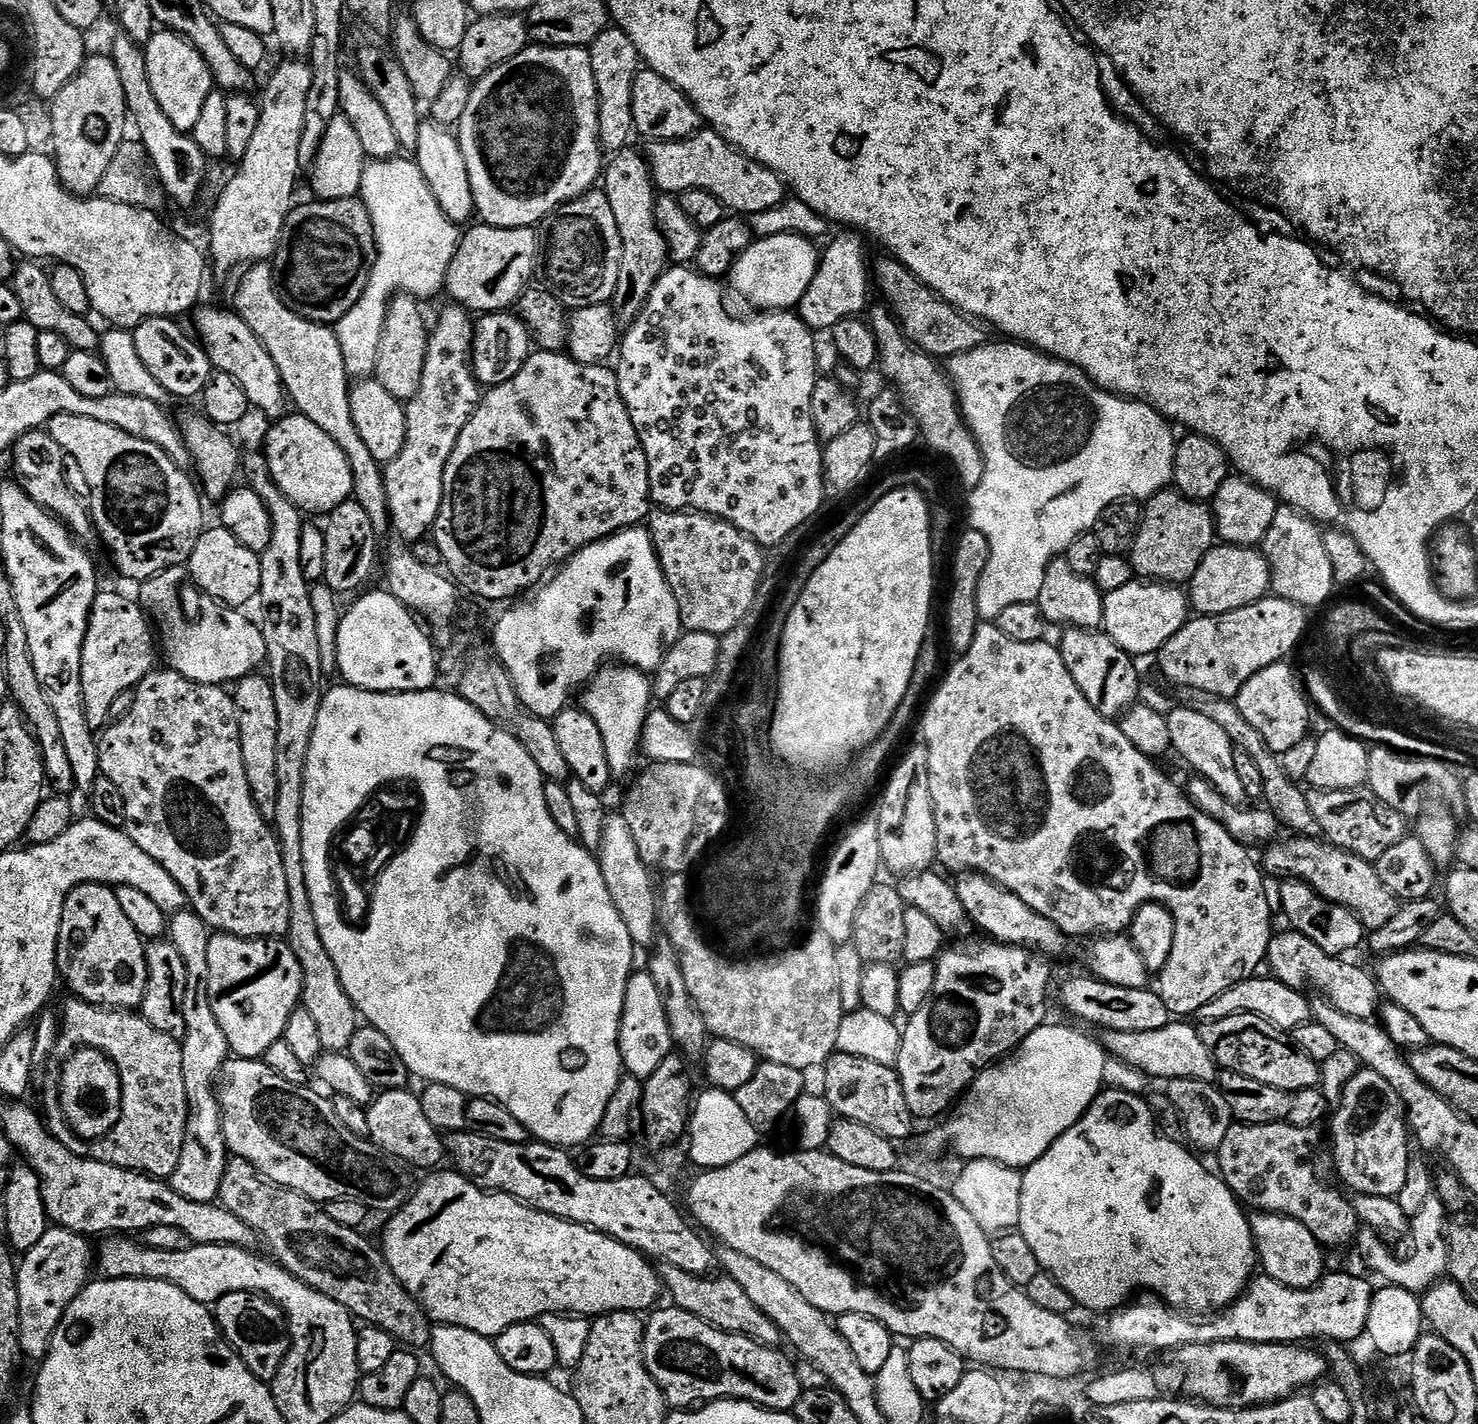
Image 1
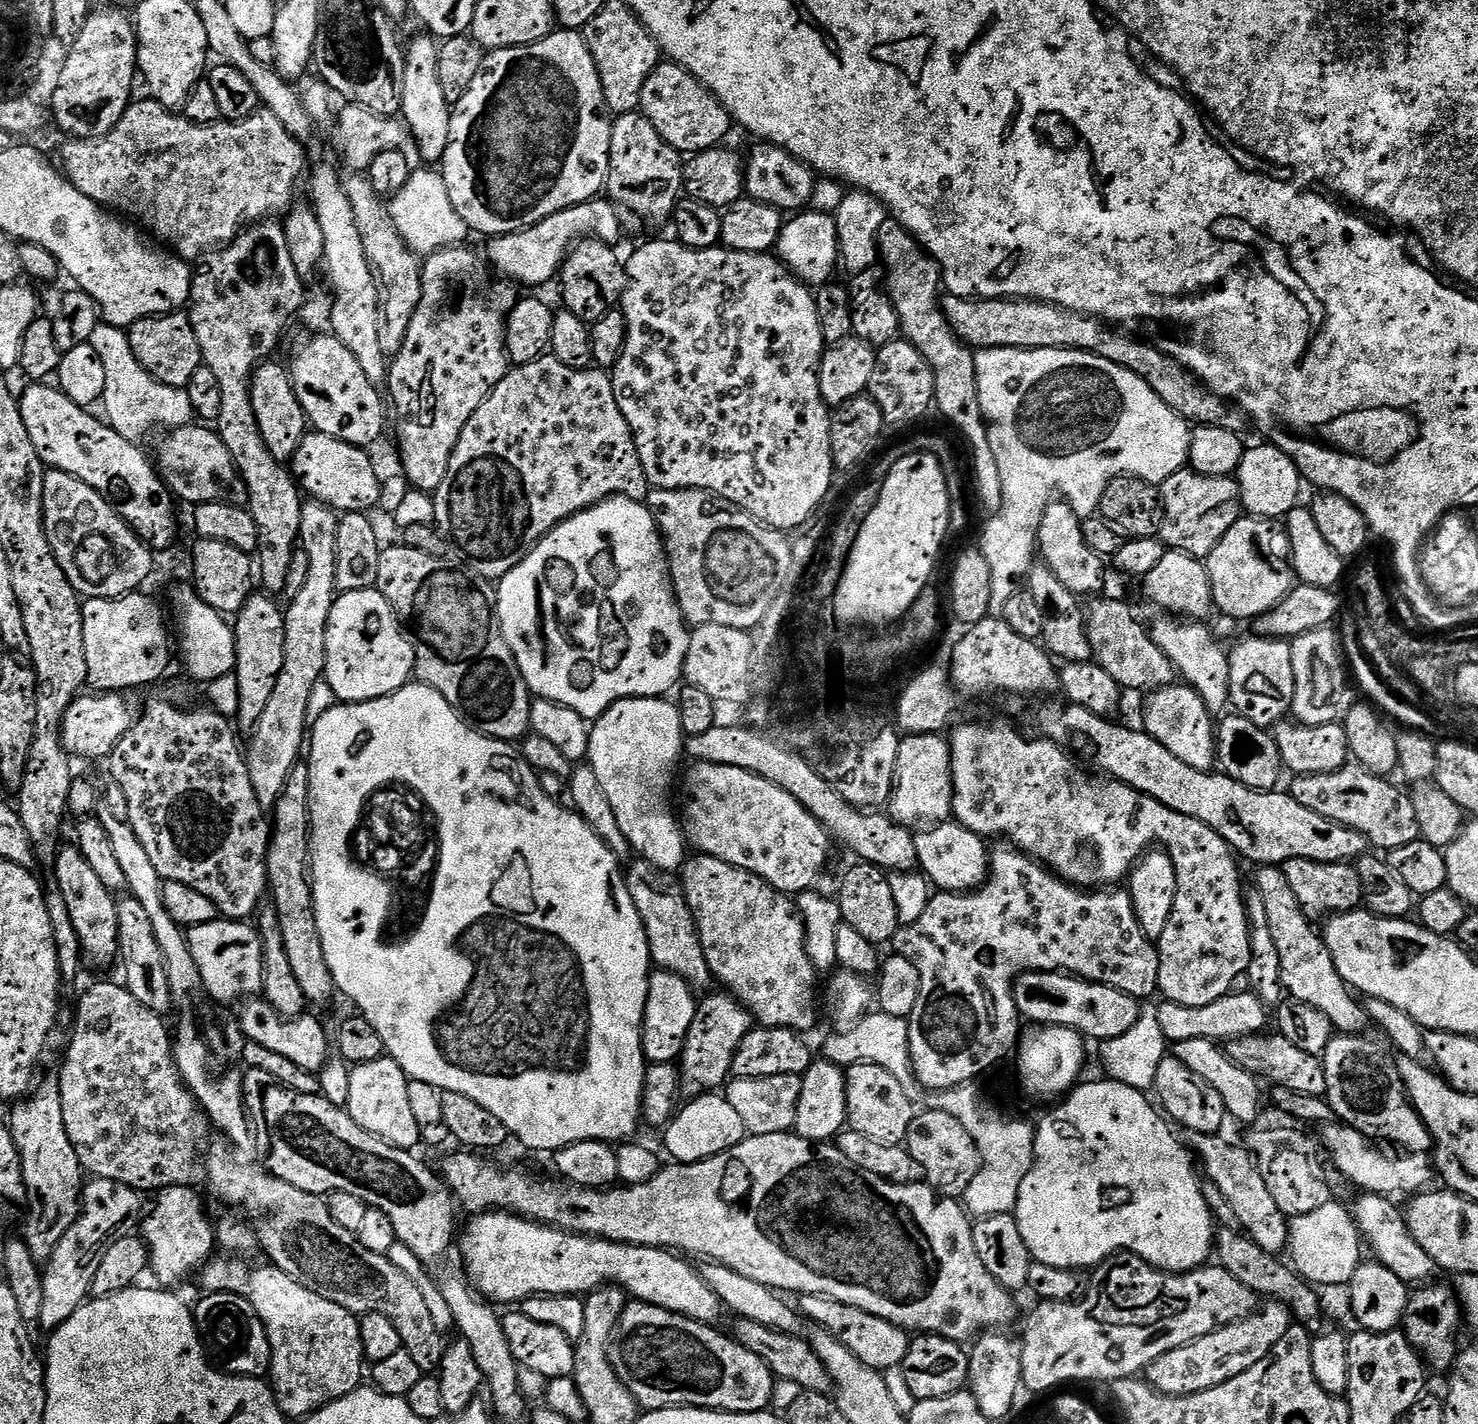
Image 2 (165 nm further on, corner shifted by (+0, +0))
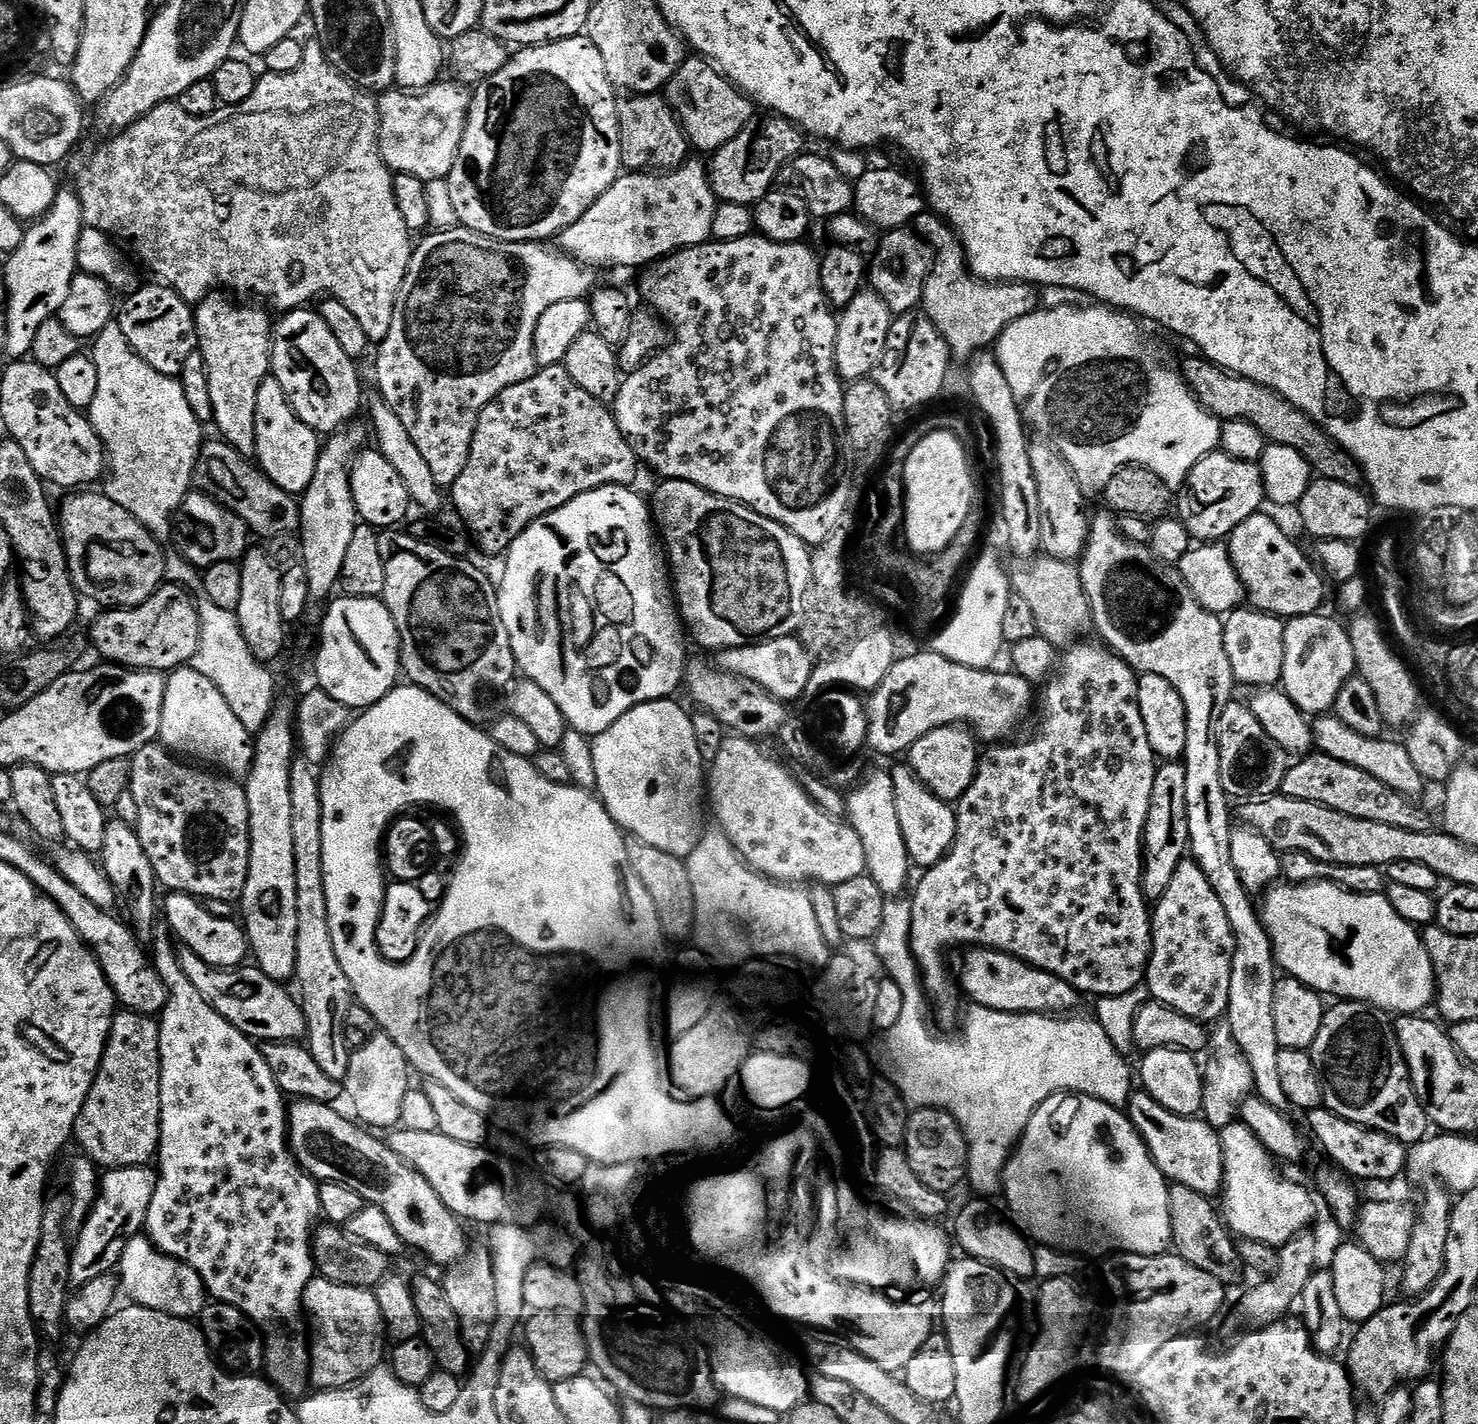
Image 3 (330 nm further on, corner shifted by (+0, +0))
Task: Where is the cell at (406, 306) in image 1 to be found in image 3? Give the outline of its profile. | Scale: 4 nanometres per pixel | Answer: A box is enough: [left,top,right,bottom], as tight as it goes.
[74,42,414,342]

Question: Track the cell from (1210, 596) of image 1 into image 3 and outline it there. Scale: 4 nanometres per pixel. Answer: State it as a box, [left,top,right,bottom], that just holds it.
[1226,514,1325,616]

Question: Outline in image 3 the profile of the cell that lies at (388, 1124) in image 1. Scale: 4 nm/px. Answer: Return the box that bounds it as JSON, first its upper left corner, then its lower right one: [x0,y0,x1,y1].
[342,1034,409,1130]

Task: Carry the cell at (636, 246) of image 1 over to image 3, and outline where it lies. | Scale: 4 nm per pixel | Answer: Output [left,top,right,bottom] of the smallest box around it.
[618,95,690,170]

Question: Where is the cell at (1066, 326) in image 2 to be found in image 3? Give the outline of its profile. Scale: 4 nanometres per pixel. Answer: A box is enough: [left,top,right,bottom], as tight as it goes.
[1182,354,1362,488]

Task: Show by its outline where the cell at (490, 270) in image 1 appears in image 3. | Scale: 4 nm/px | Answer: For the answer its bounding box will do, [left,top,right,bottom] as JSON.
[558,158,718,269]

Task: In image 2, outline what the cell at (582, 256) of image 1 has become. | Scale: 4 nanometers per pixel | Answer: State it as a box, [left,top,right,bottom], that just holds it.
[558,243,626,326]

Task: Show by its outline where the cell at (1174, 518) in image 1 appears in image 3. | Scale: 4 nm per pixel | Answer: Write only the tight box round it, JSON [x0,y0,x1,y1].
[1174,450,1265,542]

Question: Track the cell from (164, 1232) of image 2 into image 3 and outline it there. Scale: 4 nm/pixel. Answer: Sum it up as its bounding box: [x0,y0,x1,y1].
[118,1234,206,1322]

